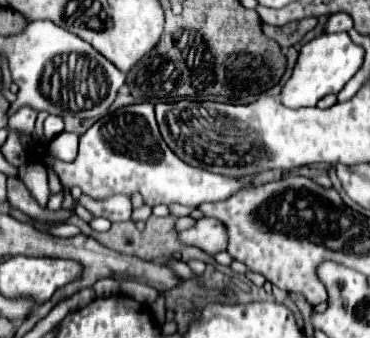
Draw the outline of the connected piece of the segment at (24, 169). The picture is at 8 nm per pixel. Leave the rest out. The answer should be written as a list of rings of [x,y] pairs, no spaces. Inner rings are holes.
[[[27,162],[19,166],[19,178],[25,182],[29,192],[35,196],[35,200],[45,208],[49,200],[49,186],[47,186],[47,172],[41,162]]]

